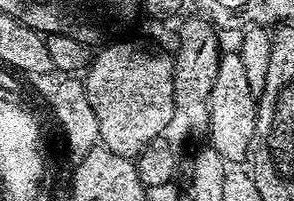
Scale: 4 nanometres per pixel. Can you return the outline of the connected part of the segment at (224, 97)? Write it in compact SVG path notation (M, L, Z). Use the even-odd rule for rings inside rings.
M237 53L224 54L219 60L217 81L213 81L213 93L207 98L206 134L211 134L209 146L224 159L248 158L251 149L251 138L255 128L255 109L257 92L249 85L245 77L245 65Z

